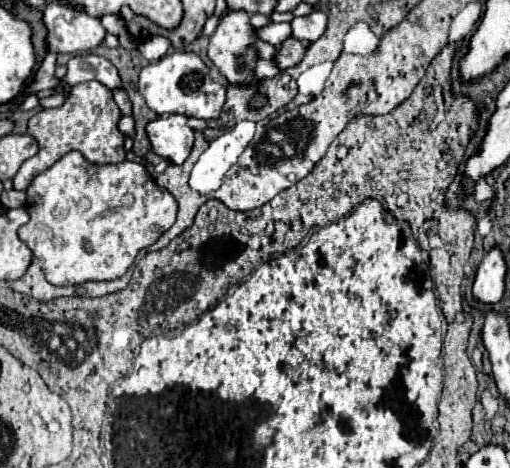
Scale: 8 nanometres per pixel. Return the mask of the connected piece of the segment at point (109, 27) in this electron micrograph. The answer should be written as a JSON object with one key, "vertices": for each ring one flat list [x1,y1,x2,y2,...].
{"vertices":[[103,16,101,24,109,34,115,34,115,36,121,36,127,32,125,22,121,22,121,16]]}

